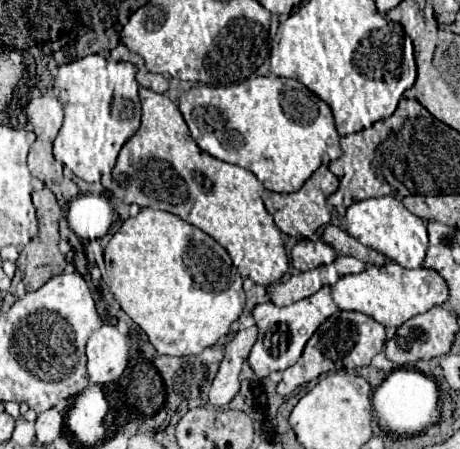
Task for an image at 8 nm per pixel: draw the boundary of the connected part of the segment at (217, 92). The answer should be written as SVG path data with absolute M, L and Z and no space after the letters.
M266 75L230 85L200 84L180 95L180 111L200 149L252 171L276 193L298 191L320 165L342 155L328 103L296 79Z

